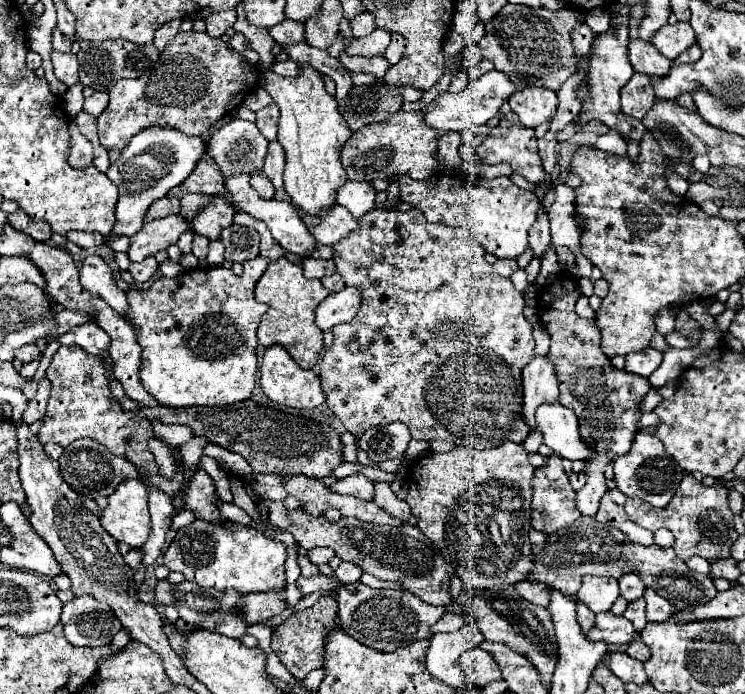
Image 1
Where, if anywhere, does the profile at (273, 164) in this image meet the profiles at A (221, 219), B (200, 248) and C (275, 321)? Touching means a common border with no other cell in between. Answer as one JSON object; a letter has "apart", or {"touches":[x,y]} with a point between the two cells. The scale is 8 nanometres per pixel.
{"A":"apart","B":"apart","C":"apart"}

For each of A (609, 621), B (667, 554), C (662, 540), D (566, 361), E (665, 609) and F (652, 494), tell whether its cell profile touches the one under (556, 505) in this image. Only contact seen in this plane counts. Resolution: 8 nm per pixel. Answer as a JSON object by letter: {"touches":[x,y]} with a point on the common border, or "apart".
{"A":"apart","B":{"touches":[565,526]},"C":"apart","D":{"touches":[576,505]},"E":"apart","F":"apart"}

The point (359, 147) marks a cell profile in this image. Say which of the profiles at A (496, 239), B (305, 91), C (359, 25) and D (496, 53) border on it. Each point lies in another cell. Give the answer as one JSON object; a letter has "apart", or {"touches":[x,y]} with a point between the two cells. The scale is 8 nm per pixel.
{"A":{"touches":[417,179]},"B":{"touches":[339,157]},"C":"apart","D":"apart"}

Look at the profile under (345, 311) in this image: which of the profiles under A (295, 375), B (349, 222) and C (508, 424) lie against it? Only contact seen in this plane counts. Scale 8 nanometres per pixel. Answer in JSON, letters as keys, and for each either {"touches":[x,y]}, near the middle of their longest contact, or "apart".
{"A":"apart","B":"apart","C":{"touches":[357,310]}}

